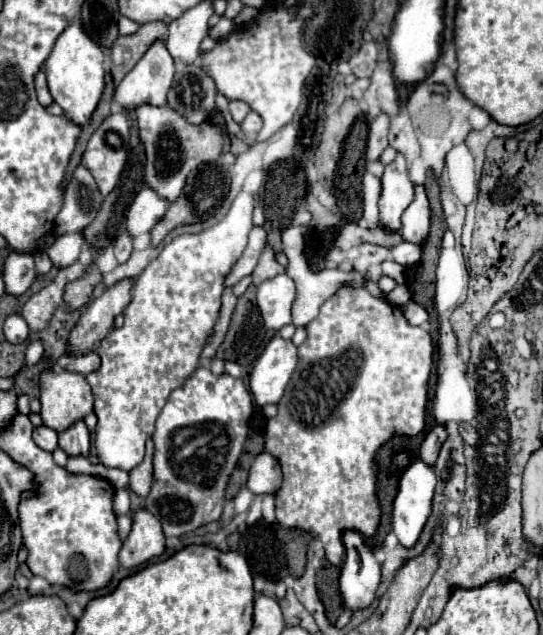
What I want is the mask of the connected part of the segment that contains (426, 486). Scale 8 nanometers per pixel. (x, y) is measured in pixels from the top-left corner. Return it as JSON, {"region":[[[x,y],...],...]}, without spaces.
{"region":[[[401,451],[395,455],[393,459],[393,469],[401,471],[401,479],[399,479],[399,493],[393,501],[393,531],[399,539],[399,545],[403,545],[405,549],[415,547],[429,515],[431,515],[431,503],[433,503],[433,491],[435,491],[435,471],[433,467],[421,463],[421,459],[411,459],[411,455],[407,451]]]}

